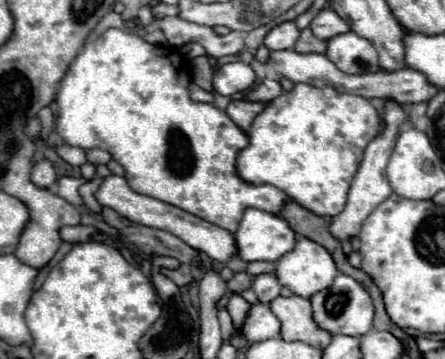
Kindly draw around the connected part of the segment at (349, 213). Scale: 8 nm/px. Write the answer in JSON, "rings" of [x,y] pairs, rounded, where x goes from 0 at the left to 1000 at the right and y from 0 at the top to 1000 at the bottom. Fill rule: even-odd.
{"rings":[[[872,281],[867,315],[863,315],[863,343],[867,343],[863,370],[849,376],[840,393],[831,393],[831,404],[827,404],[822,421],[818,421],[818,443],[813,443],[809,471],[804,471],[804,482],[796,487],[791,515],[787,515],[787,532],[782,532],[778,582],[742,610],[742,649],[746,649],[751,660],[760,660],[760,671],[800,660],[800,655],[809,649],[809,632],[813,632],[818,610],[822,610],[858,560],[867,560],[867,549],[881,543],[876,510],[872,510],[872,499],[867,499],[863,482],[867,482],[867,460],[872,460],[872,443],[876,443],[876,426],[881,426],[881,415],[885,415],[885,404],[890,404],[890,382],[894,382],[894,370],[908,359],[908,343],[912,343],[912,320],[908,320],[908,309],[899,304],[894,287]]]}

